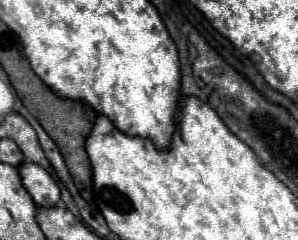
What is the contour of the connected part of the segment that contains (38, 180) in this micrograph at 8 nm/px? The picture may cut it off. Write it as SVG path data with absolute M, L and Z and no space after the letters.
M24 163L20 177L38 207L56 207L60 203L60 189L56 181L36 163Z

